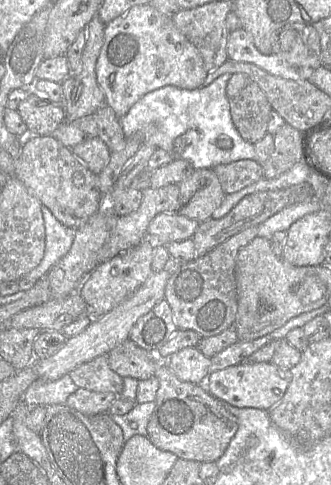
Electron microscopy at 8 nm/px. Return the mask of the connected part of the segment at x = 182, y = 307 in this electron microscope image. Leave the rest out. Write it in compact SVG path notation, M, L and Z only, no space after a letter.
M258 226L245 229L211 251L184 264L171 262L171 276L164 299L170 305L178 329L193 330L202 338L218 335L234 325L237 313L235 265L238 251L257 235Z

